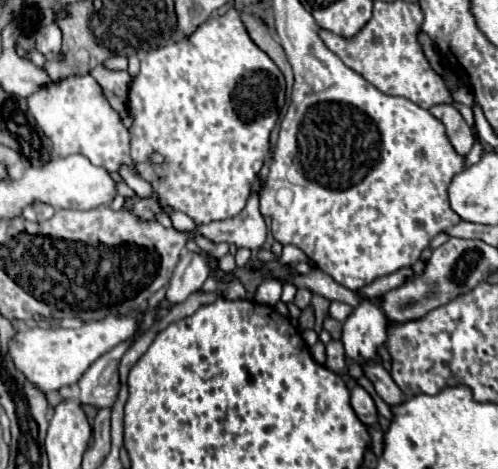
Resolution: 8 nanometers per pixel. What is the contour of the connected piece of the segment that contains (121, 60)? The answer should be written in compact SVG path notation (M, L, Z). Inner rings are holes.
M113 56L109 60L103 62L103 66L111 72L119 72L119 70L127 70L127 58L125 56Z

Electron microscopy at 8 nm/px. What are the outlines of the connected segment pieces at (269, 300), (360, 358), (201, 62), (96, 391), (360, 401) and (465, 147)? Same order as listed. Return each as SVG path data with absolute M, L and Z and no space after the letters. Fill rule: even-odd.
M267 279L258 286L255 300L259 304L275 306L279 302L279 296L281 296L281 282L275 279Z
M367 298L361 300L343 322L341 342L347 356L359 364L365 360L377 360L377 348L385 344L385 340L387 328L381 308Z
M231 8L227 14L223 16L217 16L217 18L209 18L205 24L201 24L201 28L197 28L197 32L193 32L193 36L189 38L183 38L179 42L173 42L173 44L167 44L163 48L157 48L153 52L147 54L147 58L141 60L141 72L133 78L131 82L131 88L129 88L129 100L127 100L127 108L129 108L129 116L133 118L133 124L129 128L131 132L131 160L135 162L135 172L139 178L143 178L145 182L151 184L153 192L151 196L131 196L131 198L125 198L125 208L135 216L139 218L141 222L151 222L151 220L157 220L159 214L165 212L165 208L171 208L171 210L181 210L185 212L189 218L195 220L195 224L205 224L205 222L215 222L215 220L227 220L227 218L233 218L237 216L243 208L245 208L245 202L257 182L257 174L265 162L265 158L269 156L269 136L271 136L271 130L275 128L277 120L279 120L279 114L281 114L281 108L285 106L285 78L281 74L281 70L273 64L273 60L263 52L259 50L253 40L249 38L241 18L239 18L239 12L235 8ZM151 154L161 154L165 160L161 164L155 164L151 162Z
M131 340L121 342L111 352L103 354L89 366L89 370L79 380L81 404L91 404L97 410L113 408L117 400L117 392L119 392L119 370L117 368L129 344Z
M361 386L351 388L351 400L349 400L349 404L351 404L353 412L357 414L357 418L359 418L363 424L371 426L371 424L377 422L377 408L375 408L371 396L369 396Z
M437 104L429 112L445 124L447 136L449 136L453 148L457 152L461 152L463 156L469 154L469 150L473 148L475 136L473 136L473 130L469 128L469 124L461 118L461 114L451 104Z

